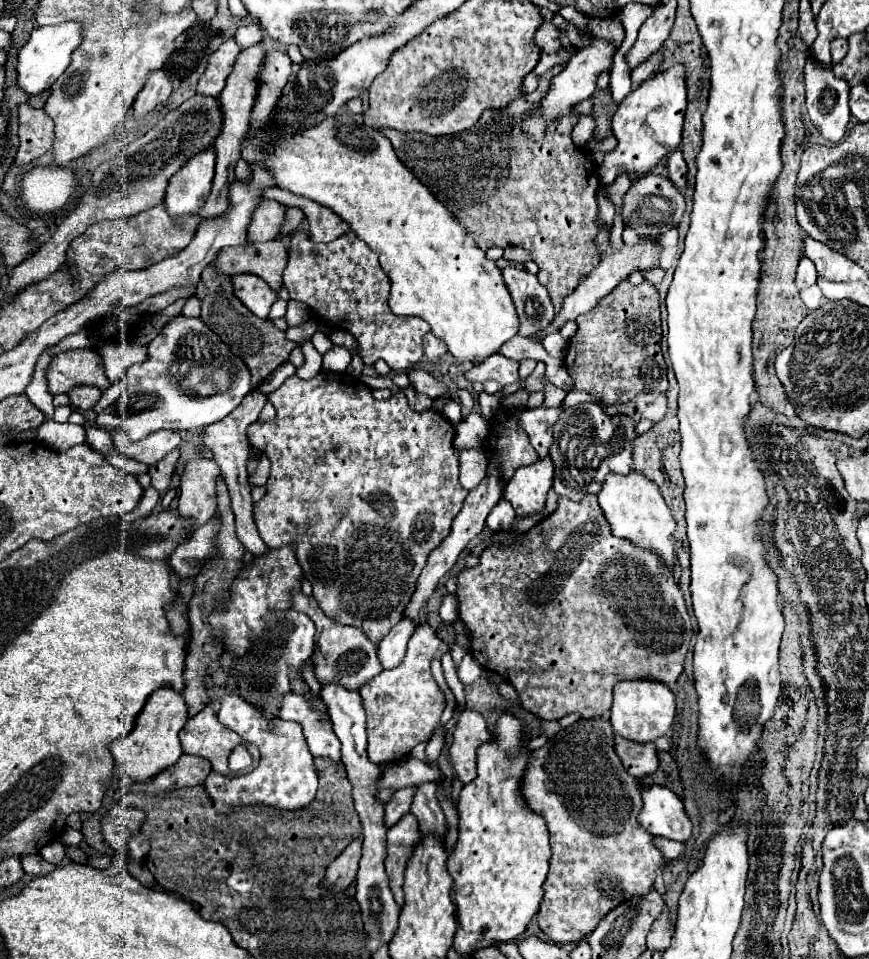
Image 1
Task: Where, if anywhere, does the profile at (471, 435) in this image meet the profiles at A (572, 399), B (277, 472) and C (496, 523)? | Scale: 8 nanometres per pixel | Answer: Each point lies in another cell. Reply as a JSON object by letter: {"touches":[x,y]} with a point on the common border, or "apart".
{"A":"apart","B":{"touches":[454,435]},"C":"apart"}

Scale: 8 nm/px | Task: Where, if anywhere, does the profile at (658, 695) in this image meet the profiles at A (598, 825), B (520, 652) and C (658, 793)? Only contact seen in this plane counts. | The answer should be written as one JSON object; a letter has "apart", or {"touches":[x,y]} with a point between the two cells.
{"A":{"touches":[611,724]},"B":{"touches":[635,678]},"C":"apart"}

